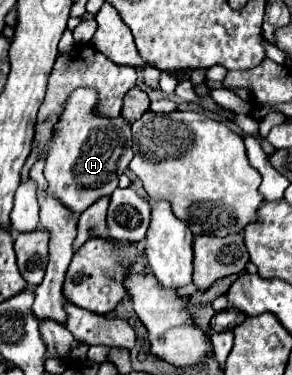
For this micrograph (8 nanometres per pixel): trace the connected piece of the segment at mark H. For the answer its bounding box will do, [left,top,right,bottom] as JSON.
[45,88,133,212]

